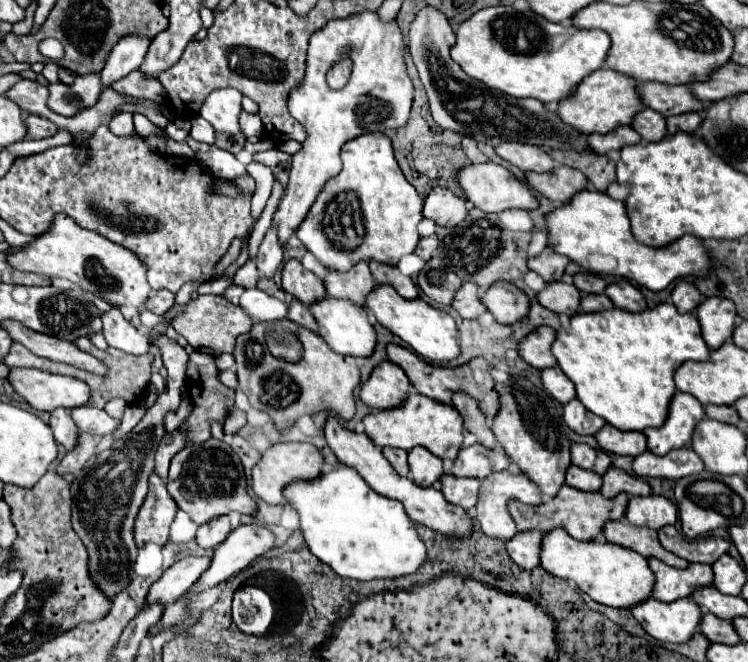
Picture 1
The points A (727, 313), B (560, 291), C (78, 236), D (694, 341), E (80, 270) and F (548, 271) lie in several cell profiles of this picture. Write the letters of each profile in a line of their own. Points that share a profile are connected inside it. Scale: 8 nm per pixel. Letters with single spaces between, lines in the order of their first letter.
A
B
C E
D
F

